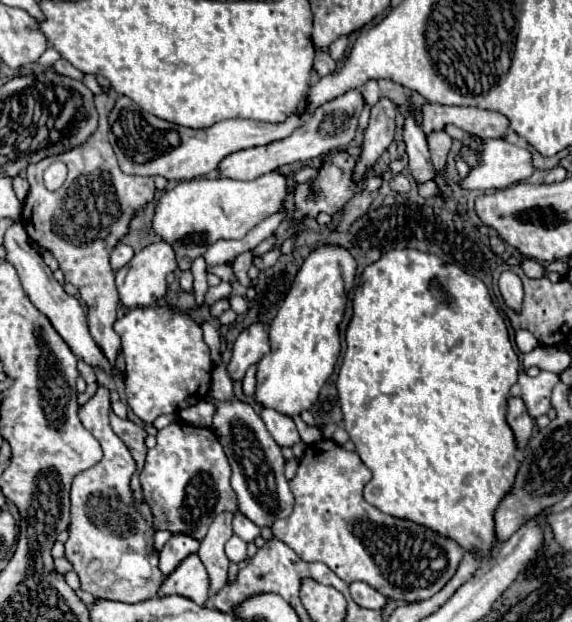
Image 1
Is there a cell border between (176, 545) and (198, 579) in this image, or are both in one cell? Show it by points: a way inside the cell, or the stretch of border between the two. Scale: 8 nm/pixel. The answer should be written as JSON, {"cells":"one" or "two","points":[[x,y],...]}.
{"cells":"two","points":[[166,575],[171,574],[171,572],[175,570],[175,568],[181,563],[181,560],[183,560],[183,558],[186,558],[189,554],[197,553]]}

